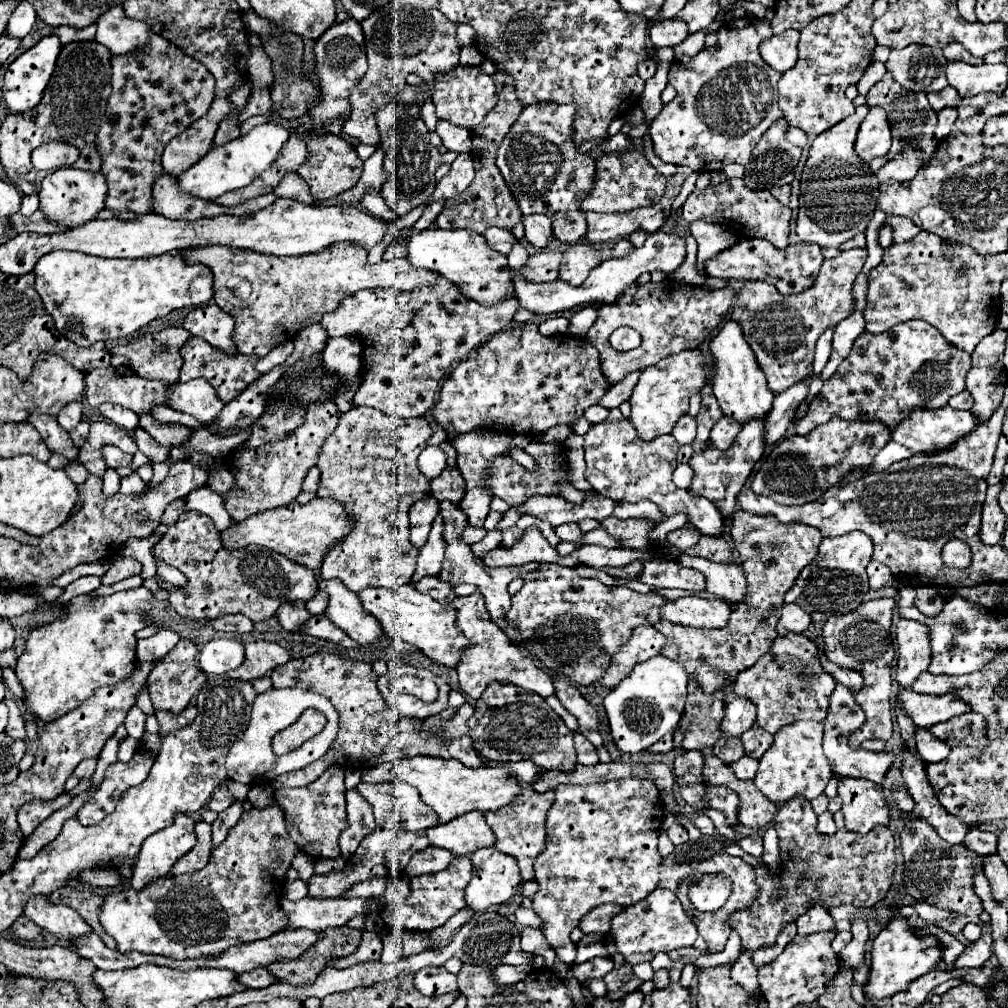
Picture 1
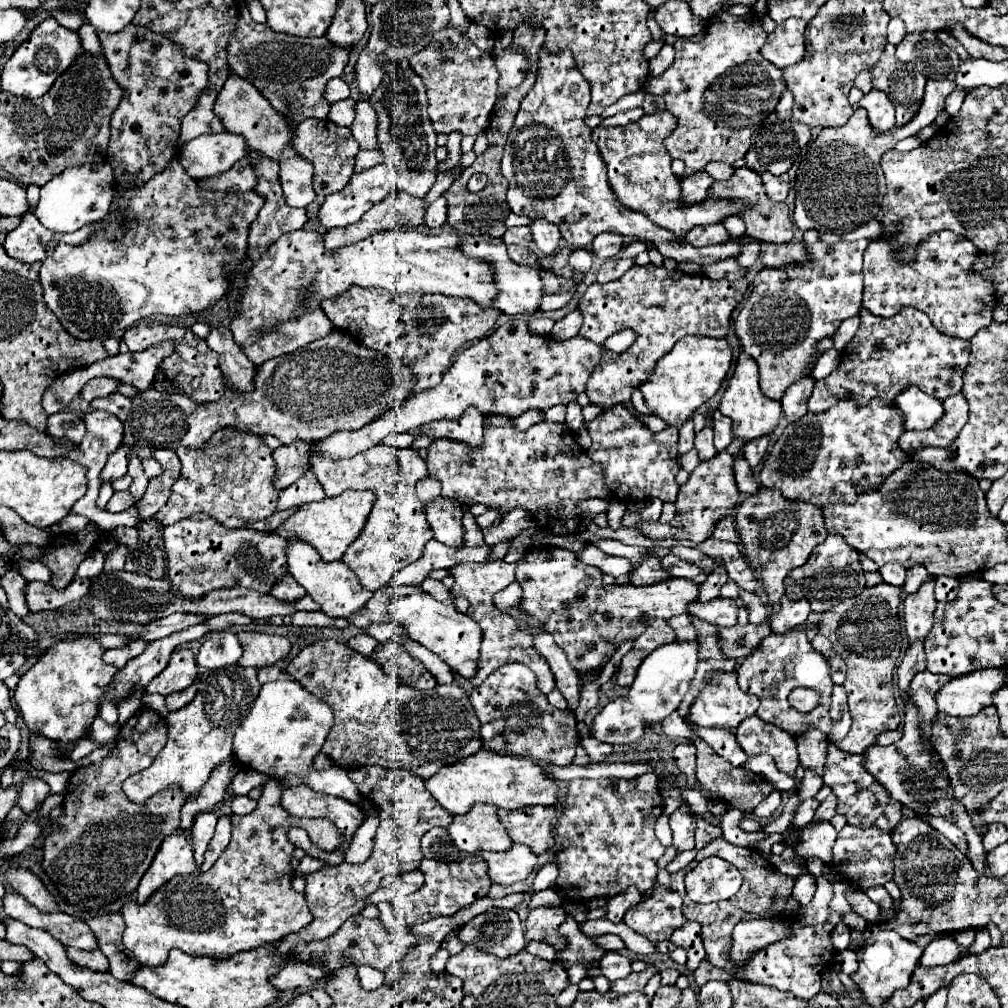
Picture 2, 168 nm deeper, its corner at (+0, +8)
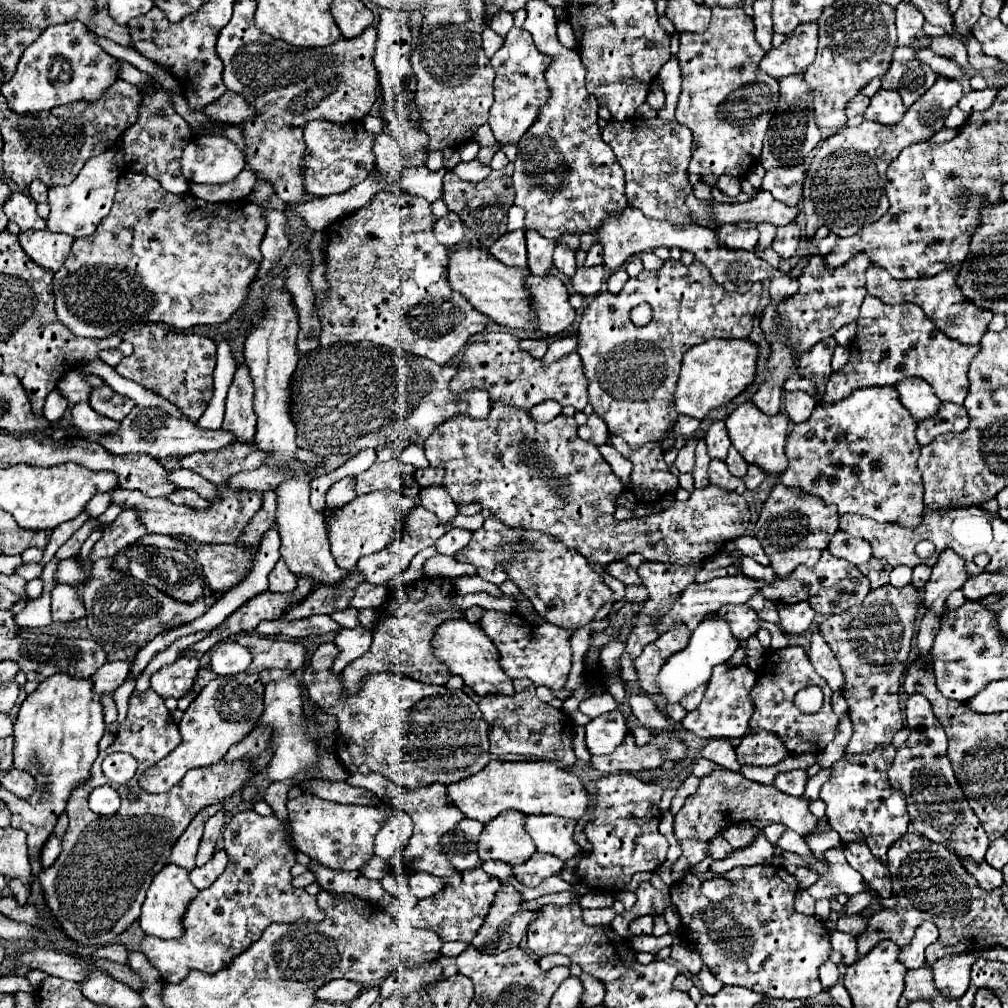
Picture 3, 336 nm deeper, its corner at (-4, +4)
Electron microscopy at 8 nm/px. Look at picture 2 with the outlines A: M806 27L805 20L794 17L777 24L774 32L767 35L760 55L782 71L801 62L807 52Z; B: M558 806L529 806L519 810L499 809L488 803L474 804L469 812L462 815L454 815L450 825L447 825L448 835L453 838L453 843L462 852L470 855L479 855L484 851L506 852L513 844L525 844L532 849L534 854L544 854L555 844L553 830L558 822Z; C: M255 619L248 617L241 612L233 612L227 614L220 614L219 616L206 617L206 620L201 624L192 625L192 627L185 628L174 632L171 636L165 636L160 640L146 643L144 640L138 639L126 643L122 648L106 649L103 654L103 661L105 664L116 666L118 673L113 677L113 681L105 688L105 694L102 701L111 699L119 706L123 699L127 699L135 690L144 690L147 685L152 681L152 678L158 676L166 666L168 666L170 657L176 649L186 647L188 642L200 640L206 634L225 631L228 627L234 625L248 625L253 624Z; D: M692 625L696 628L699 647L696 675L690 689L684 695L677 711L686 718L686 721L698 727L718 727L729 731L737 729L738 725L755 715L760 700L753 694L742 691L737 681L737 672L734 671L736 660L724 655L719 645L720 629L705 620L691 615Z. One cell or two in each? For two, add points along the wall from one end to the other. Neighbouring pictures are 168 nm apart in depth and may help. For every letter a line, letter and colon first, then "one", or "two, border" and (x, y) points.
A: one
B: two, border (498, 808), (496, 812), (499, 822), (515, 842)
C: two, border (147, 643), (138, 655), (132, 657), (118, 669)
D: two, border (733, 671), (723, 671), (718, 668), (693, 699), (686, 717)

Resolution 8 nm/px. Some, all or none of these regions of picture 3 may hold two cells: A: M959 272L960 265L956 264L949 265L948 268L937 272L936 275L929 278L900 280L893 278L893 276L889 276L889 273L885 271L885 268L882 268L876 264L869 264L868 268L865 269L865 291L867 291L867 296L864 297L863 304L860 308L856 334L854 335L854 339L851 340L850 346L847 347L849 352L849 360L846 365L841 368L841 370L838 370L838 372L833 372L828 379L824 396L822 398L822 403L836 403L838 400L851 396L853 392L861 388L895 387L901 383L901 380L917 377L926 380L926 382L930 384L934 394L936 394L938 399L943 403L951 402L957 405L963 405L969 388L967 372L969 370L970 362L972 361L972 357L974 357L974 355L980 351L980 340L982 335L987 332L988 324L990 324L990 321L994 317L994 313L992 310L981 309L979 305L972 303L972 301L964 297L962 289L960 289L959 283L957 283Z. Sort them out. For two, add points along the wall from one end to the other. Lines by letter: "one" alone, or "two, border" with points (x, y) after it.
A: two, border (867, 295), (889, 304), (913, 302), (945, 335), (961, 343), (978, 344)

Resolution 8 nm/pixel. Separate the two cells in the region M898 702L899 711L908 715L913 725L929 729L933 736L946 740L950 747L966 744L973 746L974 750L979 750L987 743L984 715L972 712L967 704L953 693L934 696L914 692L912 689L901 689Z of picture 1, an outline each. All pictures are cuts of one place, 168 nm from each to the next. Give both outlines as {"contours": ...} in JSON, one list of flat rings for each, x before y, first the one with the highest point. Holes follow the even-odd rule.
{"contours":[[[901,689,898,694,898,709,908,715,913,725,929,729,939,722,971,711,963,700,952,694,934,696]],[[965,712,946,722,932,725,929,731,933,736,946,740,950,747,966,744,973,746,974,750,984,748,987,743,986,719,977,712]]]}

